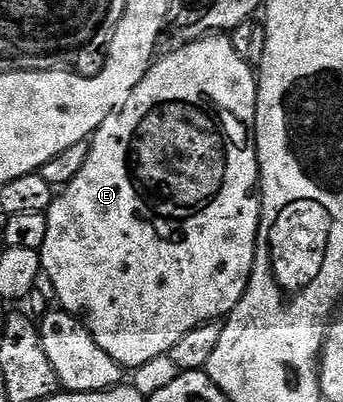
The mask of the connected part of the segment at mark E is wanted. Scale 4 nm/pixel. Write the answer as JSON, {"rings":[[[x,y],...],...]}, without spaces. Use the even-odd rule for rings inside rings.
{"rings":[[[206,35],[197,41],[190,41],[180,47],[172,50],[174,53],[169,53],[165,58],[154,60],[149,67],[149,74],[146,75],[139,83],[139,87],[135,87],[135,91],[131,91],[131,95],[127,99],[127,103],[121,106],[112,117],[98,127],[96,133],[93,134],[89,141],[89,154],[87,155],[87,163],[83,163],[83,171],[79,171],[79,175],[75,175],[75,179],[71,179],[71,183],[64,186],[54,196],[51,207],[48,213],[45,214],[47,219],[47,239],[43,239],[43,247],[40,249],[41,255],[41,272],[44,280],[50,281],[53,284],[53,293],[57,296],[57,301],[64,312],[69,313],[72,317],[84,325],[85,330],[92,335],[95,343],[99,343],[99,347],[103,347],[103,351],[107,351],[107,355],[111,355],[111,359],[115,359],[115,363],[119,363],[126,370],[137,369],[140,365],[149,365],[156,357],[164,358],[171,351],[171,347],[175,347],[175,343],[179,343],[179,339],[183,339],[183,335],[187,335],[187,331],[195,331],[195,327],[206,325],[209,321],[221,321],[228,317],[229,312],[236,307],[239,299],[243,299],[243,295],[249,286],[249,276],[253,270],[253,260],[255,259],[255,251],[257,250],[257,232],[259,231],[259,219],[261,218],[261,198],[259,196],[259,163],[257,162],[257,139],[255,130],[257,128],[257,79],[255,69],[245,62],[246,58],[239,51],[235,51],[232,40],[225,35]]]}

